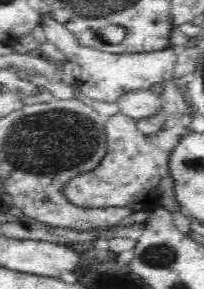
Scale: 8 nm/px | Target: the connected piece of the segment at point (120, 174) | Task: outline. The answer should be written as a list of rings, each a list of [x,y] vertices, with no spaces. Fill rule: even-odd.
[[[174,79],[160,82],[162,92],[162,112],[167,120],[163,131],[154,136],[144,136],[137,128],[136,121],[121,112],[107,118],[105,133],[107,136],[107,153],[94,171],[79,174],[65,186],[65,197],[82,208],[106,208],[106,206],[134,206],[135,204],[158,205],[158,182],[165,176],[171,176],[169,160],[174,147],[184,132],[182,116],[186,113],[187,100],[180,82]]]

